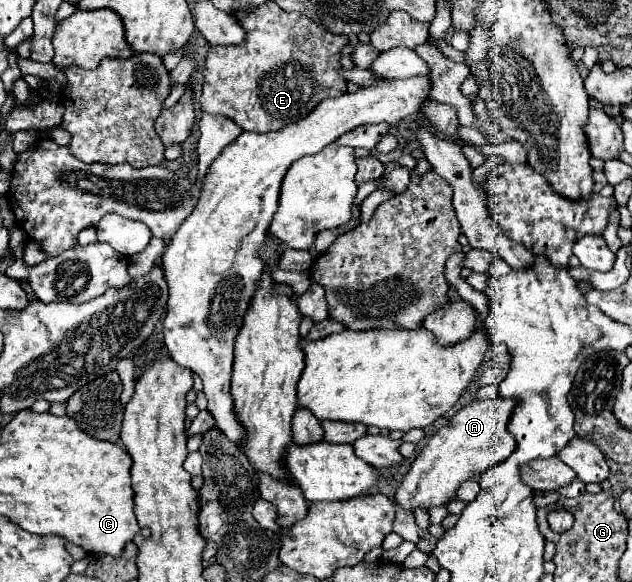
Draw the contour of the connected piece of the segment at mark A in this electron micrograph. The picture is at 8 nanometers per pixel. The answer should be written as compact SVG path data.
M496 396L484 402L474 400L474 404L458 410L452 420L428 440L412 462L412 468L396 490L396 504L410 512L416 508L430 510L434 506L446 506L454 500L462 482L482 476L486 470L506 460L506 456L514 452L514 438L506 432L506 420L510 418L512 406L514 400L502 400L502 396Z

